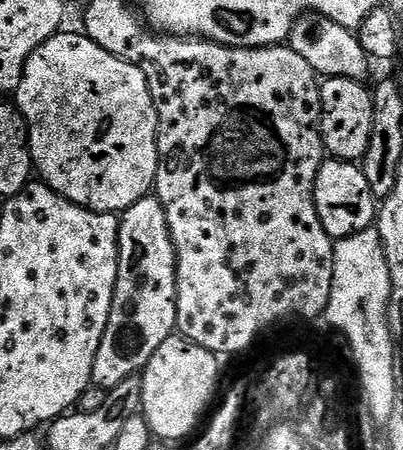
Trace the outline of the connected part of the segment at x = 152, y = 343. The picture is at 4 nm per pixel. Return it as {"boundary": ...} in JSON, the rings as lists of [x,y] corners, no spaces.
{"boundary":[[[156,197],[135,201],[135,205],[120,212],[117,224],[117,256],[119,273],[113,290],[111,317],[107,321],[103,341],[99,341],[99,353],[95,353],[93,366],[92,386],[106,389],[119,385],[119,381],[140,376],[159,345],[177,331],[177,254],[167,225],[167,213],[163,213],[163,205]]]}

